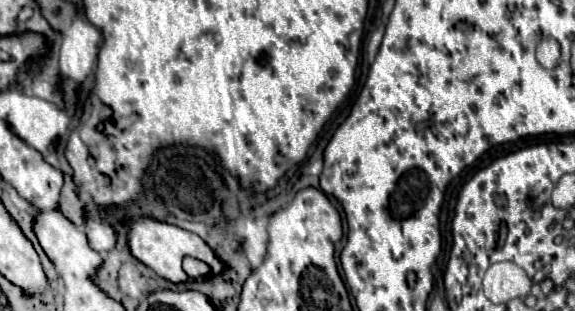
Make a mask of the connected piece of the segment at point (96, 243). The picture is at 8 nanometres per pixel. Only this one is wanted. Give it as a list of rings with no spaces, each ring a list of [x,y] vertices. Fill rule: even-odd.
[[[89,219],[87,225],[85,225],[85,233],[87,233],[89,245],[97,253],[107,253],[107,251],[111,251],[115,247],[115,231],[113,231],[113,227],[105,225],[103,221]]]

